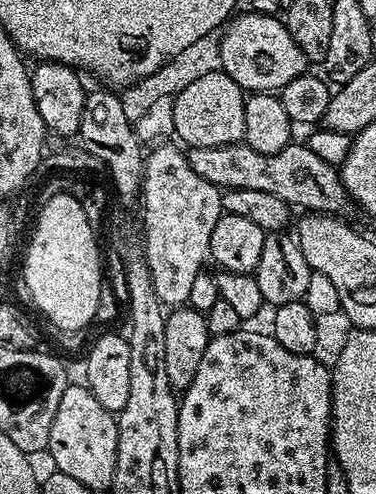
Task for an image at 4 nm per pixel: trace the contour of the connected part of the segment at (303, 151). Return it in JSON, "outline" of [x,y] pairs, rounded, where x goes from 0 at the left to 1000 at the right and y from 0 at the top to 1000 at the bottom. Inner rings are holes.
{"outline":[[[649,289],[596,298],[513,298],[495,310],[495,320],[532,362],[553,362],[553,370],[577,374],[593,387],[713,387],[713,395],[734,395],[734,403],[785,425],[830,431],[899,435],[926,415],[907,348],[891,336],[862,330],[862,322],[851,322],[851,314],[840,314],[840,306],[830,306],[814,289],[774,289],[755,298],[755,306],[734,306],[734,314],[691,314],[691,306],[670,306],[670,298]]]}

